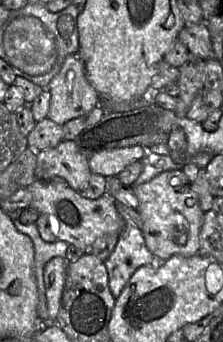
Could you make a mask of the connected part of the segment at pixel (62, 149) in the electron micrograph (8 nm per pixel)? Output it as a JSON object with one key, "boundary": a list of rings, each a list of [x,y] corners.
{"boundary":[[[63,140],[56,147],[37,152],[36,179],[52,181],[60,177],[77,192],[86,189],[91,177],[88,158],[75,141]]]}

